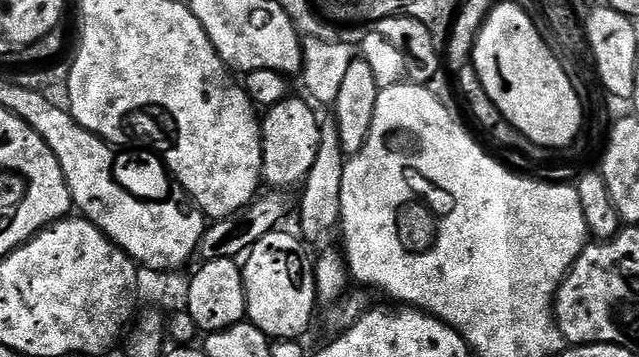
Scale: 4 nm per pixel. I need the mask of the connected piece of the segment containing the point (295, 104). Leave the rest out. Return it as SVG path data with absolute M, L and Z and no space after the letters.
M287 98L265 109L262 125L262 178L274 190L290 190L301 185L312 170L320 140L320 116L305 99Z

